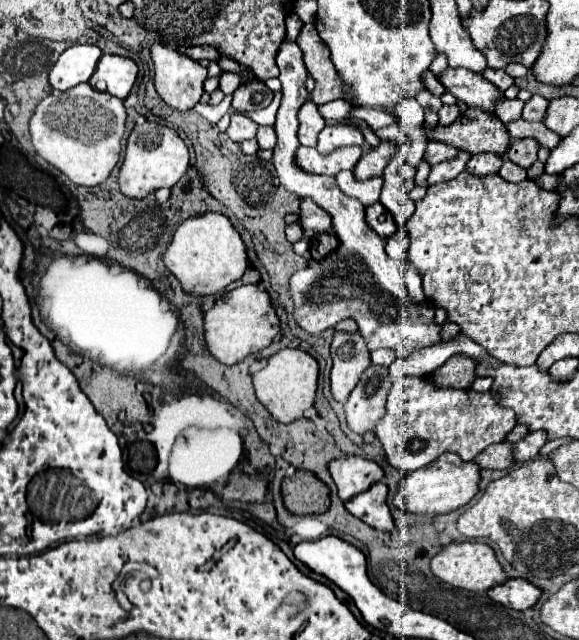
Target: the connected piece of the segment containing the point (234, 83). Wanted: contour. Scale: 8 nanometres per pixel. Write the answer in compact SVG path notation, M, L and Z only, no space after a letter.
M224 72L224 74L220 76L220 90L222 90L224 94L232 94L240 84L242 84L242 78L240 78L238 74Z

